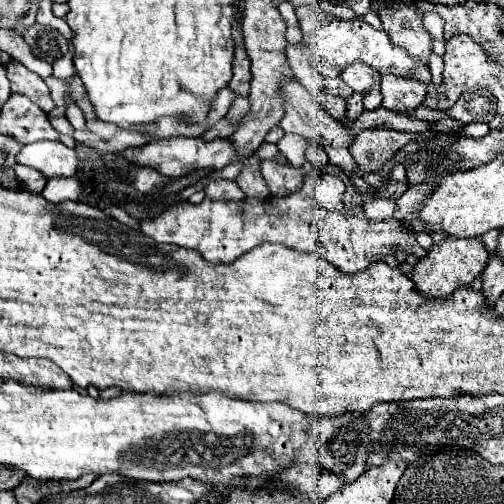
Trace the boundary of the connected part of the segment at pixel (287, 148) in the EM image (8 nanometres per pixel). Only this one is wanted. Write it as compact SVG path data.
M284 135L282 141L278 141L278 149L282 155L288 157L290 165L292 167L304 167L306 163L306 147L308 147L308 141L300 135Z

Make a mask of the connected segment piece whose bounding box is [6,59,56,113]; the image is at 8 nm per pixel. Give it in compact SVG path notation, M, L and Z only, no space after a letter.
M10 59L6 65L6 75L10 79L12 85L12 93L20 93L30 97L32 103L36 103L44 113L50 113L56 105L50 97L50 91L44 83L42 77L38 77L36 73L28 71L22 63L18 63L16 59Z

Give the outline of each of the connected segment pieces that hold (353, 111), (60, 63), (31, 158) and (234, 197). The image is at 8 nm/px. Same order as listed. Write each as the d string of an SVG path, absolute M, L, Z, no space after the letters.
M354 93L354 95L348 99L348 115L346 115L346 119L348 119L348 121L354 121L360 113L364 113L362 99L364 99L364 95L362 95L362 93Z
M70 47L70 51L54 63L54 77L58 77L58 79L66 79L66 81L68 81L68 79L76 73L72 57L74 57L74 53L72 53L72 47Z
M36 141L24 145L16 163L28 165L46 177L70 177L76 173L76 153L60 141Z
M210 179L204 187L204 193L208 199L218 199L218 201L240 201L244 199L244 193L234 181L228 179Z

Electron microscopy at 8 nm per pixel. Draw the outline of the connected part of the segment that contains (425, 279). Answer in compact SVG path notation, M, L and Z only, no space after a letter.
M448 237L444 243L434 245L426 257L418 259L412 271L412 281L416 283L416 291L428 299L446 299L454 293L454 289L470 285L486 267L488 253L480 239L454 239Z

